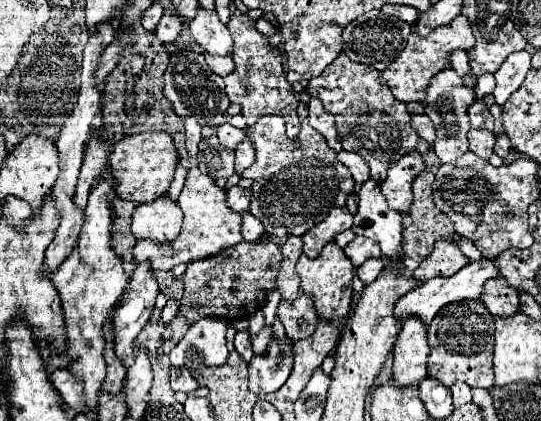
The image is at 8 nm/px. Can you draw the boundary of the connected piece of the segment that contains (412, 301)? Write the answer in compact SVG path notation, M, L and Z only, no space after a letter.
M479 259L479 261L471 261L469 265L465 265L463 269L459 269L453 277L445 277L445 279L429 279L425 281L421 287L409 291L407 295L403 295L397 305L395 305L395 317L399 321L407 319L409 315L417 315L421 321L431 323L431 319L437 315L437 311L453 301L461 301L461 299L479 299L483 285L487 279L493 279L499 275L499 269L495 265L495 261L489 259Z

